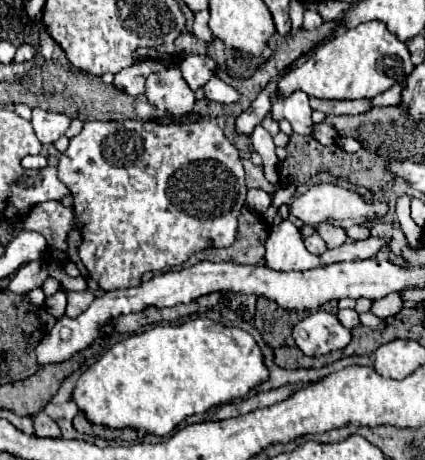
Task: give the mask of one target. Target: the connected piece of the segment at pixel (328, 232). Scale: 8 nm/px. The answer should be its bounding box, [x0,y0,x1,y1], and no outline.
[316,222,346,248]

